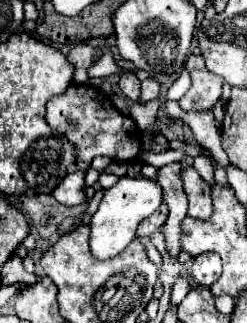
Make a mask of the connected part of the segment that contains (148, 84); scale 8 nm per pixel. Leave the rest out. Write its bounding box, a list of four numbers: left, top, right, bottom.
[142,78,162,102]

